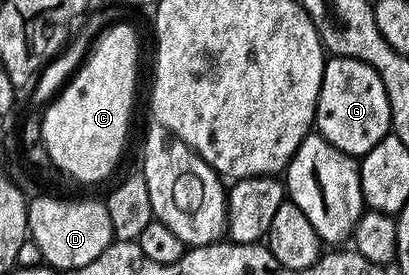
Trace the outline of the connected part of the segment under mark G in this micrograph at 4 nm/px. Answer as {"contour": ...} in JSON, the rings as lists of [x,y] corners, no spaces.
{"contour":[[[338,55],[330,58],[323,69],[323,81],[317,102],[316,130],[335,149],[362,157],[390,134],[389,98],[379,73],[358,59]]]}

